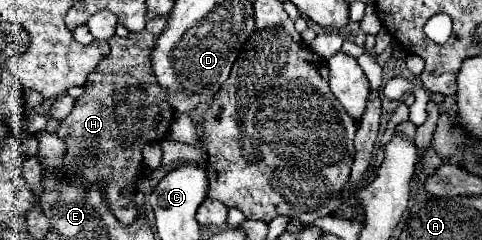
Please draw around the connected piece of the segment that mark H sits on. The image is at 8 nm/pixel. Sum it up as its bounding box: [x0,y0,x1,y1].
[58,16,174,224]

